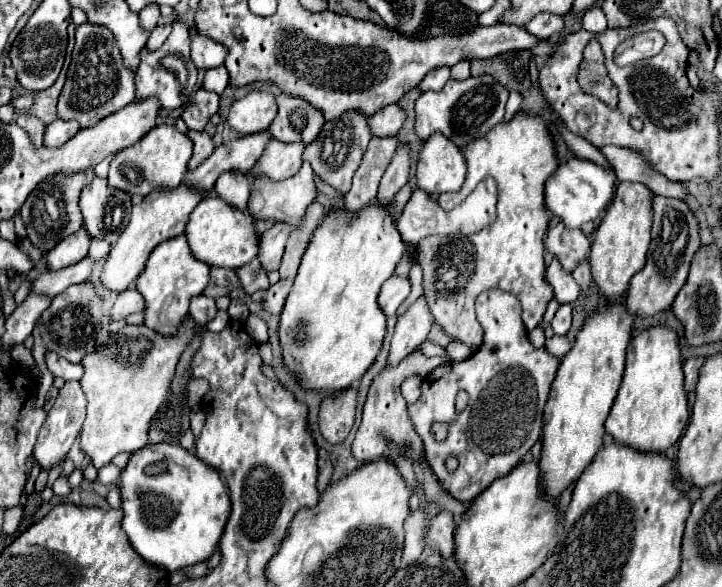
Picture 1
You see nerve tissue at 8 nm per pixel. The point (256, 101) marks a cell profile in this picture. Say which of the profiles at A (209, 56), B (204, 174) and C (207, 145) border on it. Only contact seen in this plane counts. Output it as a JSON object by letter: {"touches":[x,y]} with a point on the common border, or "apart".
{"A":"apart","B":{"touches":[253,133]},"C":"apart"}

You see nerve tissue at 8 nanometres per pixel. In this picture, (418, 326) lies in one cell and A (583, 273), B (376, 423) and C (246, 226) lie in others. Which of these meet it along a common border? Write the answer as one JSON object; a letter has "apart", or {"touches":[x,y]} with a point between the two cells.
{"A":"apart","B":{"touches":[402,359]},"C":"apart"}

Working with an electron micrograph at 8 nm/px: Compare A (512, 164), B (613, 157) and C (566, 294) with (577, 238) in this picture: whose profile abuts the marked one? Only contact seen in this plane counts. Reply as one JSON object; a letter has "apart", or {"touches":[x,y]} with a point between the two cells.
{"A":{"touches":[543,241]},"B":"apart","C":{"touches":[561,264]}}

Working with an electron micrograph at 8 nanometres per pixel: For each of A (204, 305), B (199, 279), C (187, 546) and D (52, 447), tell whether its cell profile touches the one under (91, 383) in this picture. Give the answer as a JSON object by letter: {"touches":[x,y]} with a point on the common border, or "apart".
{"A":{"touches":[193,319]},"B":{"touches":[164,333]},"C":{"touches":[141,448]},"D":{"touches":[85,408]}}

